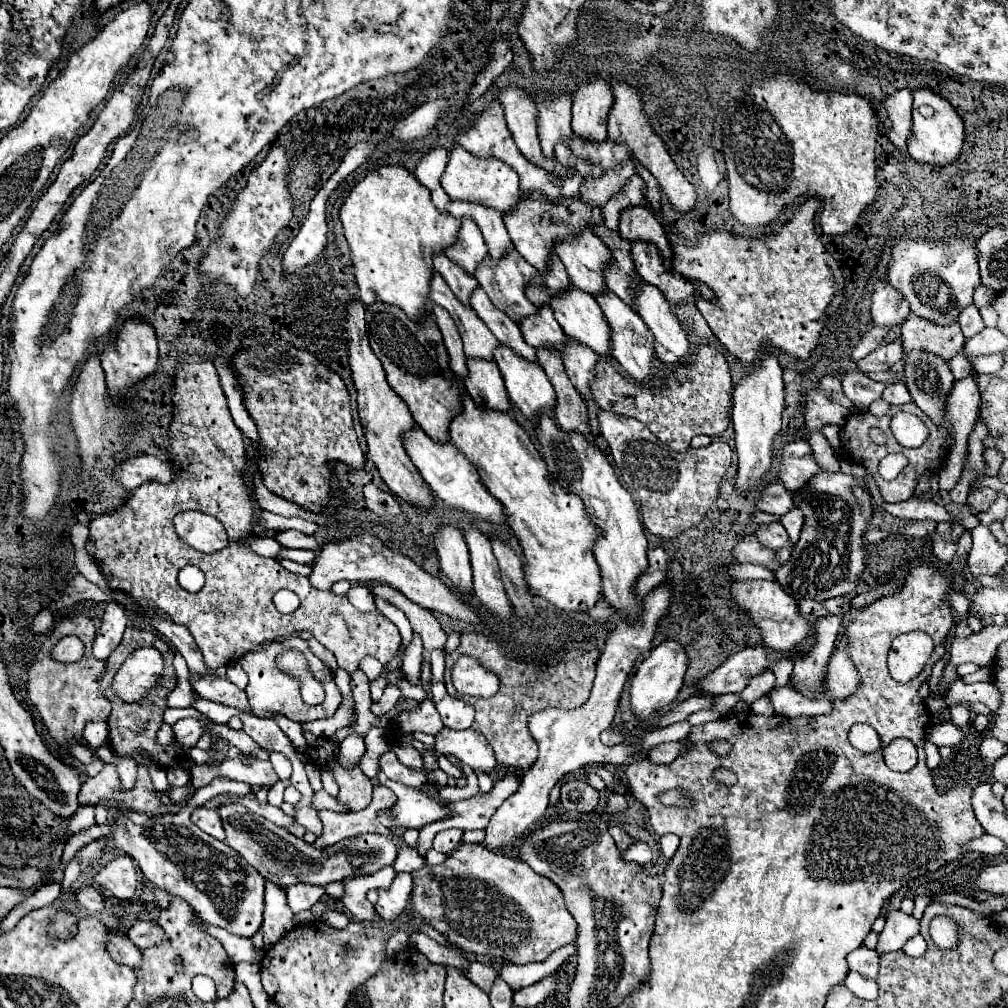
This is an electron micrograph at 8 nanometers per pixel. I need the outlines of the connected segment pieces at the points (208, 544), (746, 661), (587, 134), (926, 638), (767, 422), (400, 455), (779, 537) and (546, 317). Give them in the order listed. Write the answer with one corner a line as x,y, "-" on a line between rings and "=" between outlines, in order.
182,511
174,517
176,533
202,553
216,553
228,547
228,535
218,519
200,511
=
748,647
740,653
730,655
716,671
704,675
698,681
700,695
724,695
724,693
740,693
754,675
760,675
770,667
768,649
764,647
=
590,77
586,79
586,83
578,85
572,103
574,133
590,141
604,141
612,103
614,95
604,79
=
912,631
898,635
888,653
888,669
892,679
900,683
908,683
914,677
918,677
926,661
930,659
934,647
936,645
932,637
926,633
=
764,355
756,365
754,373
742,377
732,391
732,423
736,429
736,451
738,451
738,475
736,491
756,491
762,483
762,475
772,463
772,441
782,425
784,409
784,383
782,367
776,355
=
360,299
348,301
344,331
346,331
346,339
348,339
348,363
350,363
352,379
354,379
356,391
358,391
360,425
364,429
364,437
368,443
368,457
378,467
382,479
386,481
386,485
390,487
390,491
394,495
406,499
408,503
412,503
420,509
428,509
428,505
432,503
430,489
426,487
424,479
420,477
418,469
412,465
410,457
406,455
404,447
402,447
402,433
412,429
414,419
410,415
408,405
388,385
382,363
368,345
366,327
364,327
364,305
360,303
=
780,523
760,525
760,527
754,531
754,535
756,535
756,539
758,539
764,547
770,547
770,549
780,549
780,547
786,547
786,545
788,545
786,529
784,529
=
538,307
538,311
530,317
524,317
518,321
524,339
532,347
544,347
552,345
556,351
560,351
560,345
564,341
564,331
558,325
558,321
552,315
550,307

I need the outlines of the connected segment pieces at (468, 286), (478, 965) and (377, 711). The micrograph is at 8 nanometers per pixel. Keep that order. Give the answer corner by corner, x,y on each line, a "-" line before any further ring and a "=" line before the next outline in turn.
436,253
432,257
434,261
434,269
444,277
444,281
448,283
448,287
454,291
454,295
468,305
468,297
470,293
476,289
476,279
472,275
468,275
466,271
460,271
460,267
456,267
456,263
452,263
444,253
=
470,961
468,977
470,977
480,989
484,989
486,993
490,993
490,987
492,987
492,983
494,983
494,979
496,979
496,971
494,971
488,963
=
388,685
388,687
384,689
382,699
380,699
378,703
374,703
374,705
372,705
372,713
374,713
376,717
382,717
384,713
388,713
392,707
395,707
400,697
401,690
398,689
396,685

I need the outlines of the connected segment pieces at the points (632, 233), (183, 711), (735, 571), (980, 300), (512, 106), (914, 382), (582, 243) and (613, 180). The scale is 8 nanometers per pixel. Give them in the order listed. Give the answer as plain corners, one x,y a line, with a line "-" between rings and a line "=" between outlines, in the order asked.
628,207
628,211
624,211
624,215
620,215
620,227
618,227
620,235
628,241
648,241
654,243
662,257
664,257
664,265
670,269
672,265
672,249
670,243
664,235
662,225
656,221
656,217
652,215
652,211
648,207
=
193,707
188,708
169,708
164,713
164,722
165,723
176,723
178,720
182,719
185,716
192,716
200,719
202,721
203,715
194,709
=
728,563
726,565
726,573
732,577
732,579
768,579
768,581
774,581
774,575
772,571
768,571
766,567
760,567
760,565
752,565
752,563
=
978,285
976,287
976,293
974,293
974,305
980,309
980,307
984,307
984,305
992,305
992,301
994,301
994,291
990,291
988,287
984,287
984,285
=
502,87
498,89
498,99
504,105
504,115
508,129
522,151
522,155
532,161
534,165
554,173
554,175
568,175
570,171
560,165
556,157
548,159
544,157
538,141
538,131
536,131
536,105
528,97
528,93
520,87
=
910,351
906,355
906,365
902,373
914,403
940,427
950,427
942,413
946,405
946,395
954,383
954,375
946,359
926,351
=
584,231
584,235
576,235
576,239
556,243
556,255
564,263
572,285
590,295
606,289
602,269
610,263
610,251
592,231
=
626,159
624,163
616,165
612,171
604,171
600,177
584,179
580,185
580,195
586,203
592,203
594,207
602,207
612,195
616,195
622,185
636,173
634,163

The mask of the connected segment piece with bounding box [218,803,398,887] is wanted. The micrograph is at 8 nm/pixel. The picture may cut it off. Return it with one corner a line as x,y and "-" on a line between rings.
224,804
218,808
224,821
225,843
234,851
238,851
248,865
252,865
264,879
288,887
294,883
310,883
310,885
328,885
332,881
342,881
348,875
372,875
394,863
398,855
398,847
390,837
378,833
364,833
358,837
342,839
340,843
324,849
316,849
306,841
294,837
290,831
266,821
260,815
250,813
243,805

